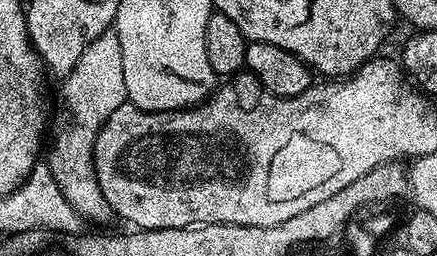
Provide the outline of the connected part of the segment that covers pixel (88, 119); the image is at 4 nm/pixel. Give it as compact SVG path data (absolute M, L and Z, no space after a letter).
M113 28L96 36L96 40L84 48L84 56L76 60L76 68L72 68L67 78L61 79L60 86L66 119L59 124L58 135L50 146L50 171L56 176L56 184L60 184L60 192L64 192L64 200L76 208L80 217L90 224L106 222L113 219L115 213L108 200L104 200L104 192L100 192L100 184L94 175L92 147L108 116L128 100L124 88L124 56Z

